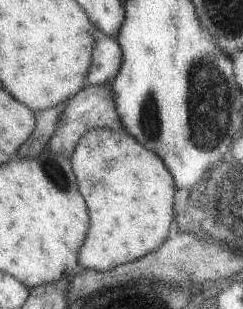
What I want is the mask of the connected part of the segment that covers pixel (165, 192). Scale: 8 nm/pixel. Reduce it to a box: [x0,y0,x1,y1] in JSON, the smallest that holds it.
[68,129,179,269]

